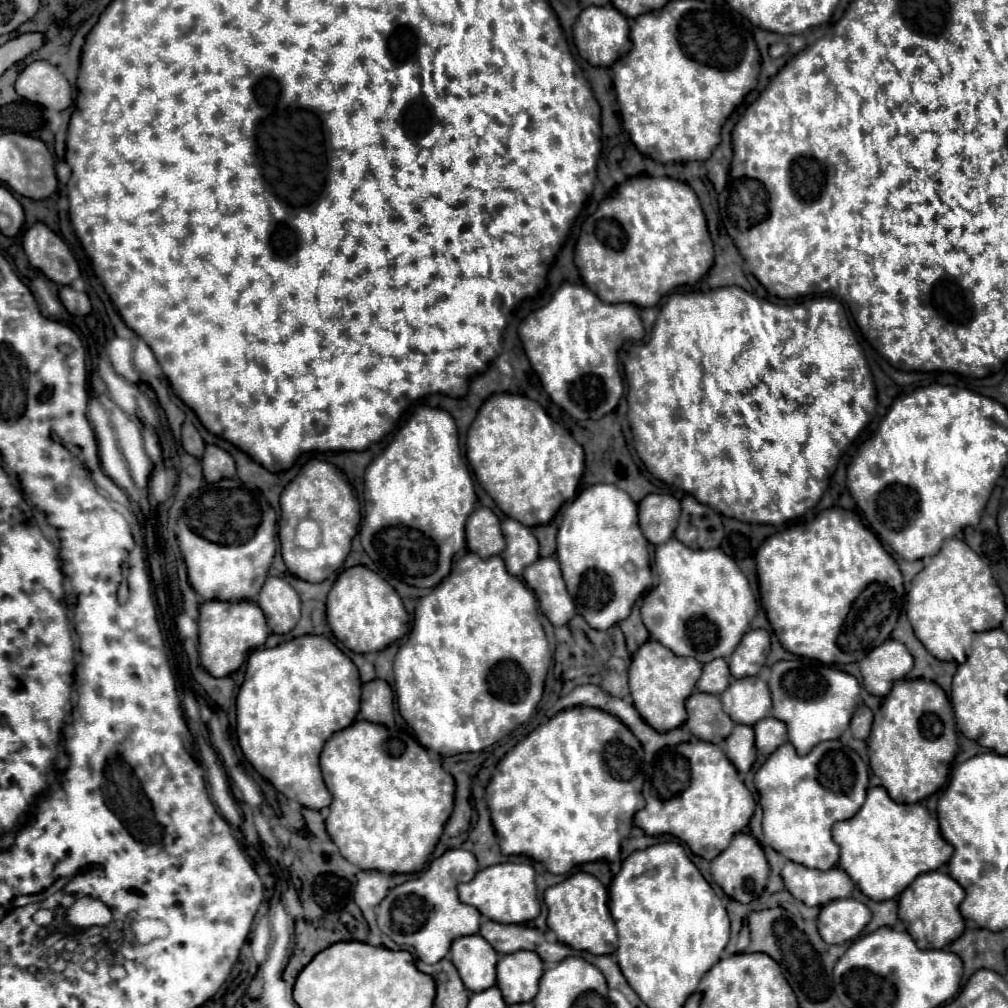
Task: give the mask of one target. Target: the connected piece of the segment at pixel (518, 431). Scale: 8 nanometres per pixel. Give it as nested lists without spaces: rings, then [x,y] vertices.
[[[512,393],[494,394],[482,404],[466,436],[466,458],[476,480],[490,494],[496,506],[506,516],[530,528],[548,524],[560,506],[576,496],[584,472],[584,450],[572,434],[555,422],[538,402]]]

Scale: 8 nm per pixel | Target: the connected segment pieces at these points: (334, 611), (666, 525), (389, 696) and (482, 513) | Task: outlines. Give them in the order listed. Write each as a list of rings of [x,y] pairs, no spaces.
[[[366,566],[344,570],[328,592],[326,620],[334,636],[352,652],[366,654],[384,650],[408,632],[408,614],[396,590]]]
[[[650,494],[638,504],[640,530],[650,544],[668,542],[674,536],[680,502],[670,494]]]
[[[372,680],[362,686],[362,706],[360,718],[382,724],[386,728],[394,726],[394,694],[384,680]]]
[[[478,508],[466,522],[466,544],[468,550],[480,558],[496,556],[504,550],[504,538],[500,532],[500,520],[490,508]]]

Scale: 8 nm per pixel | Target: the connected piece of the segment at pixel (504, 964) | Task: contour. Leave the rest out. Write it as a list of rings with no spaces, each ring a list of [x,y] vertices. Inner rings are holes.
[[[520,950],[506,954],[498,960],[498,988],[506,1004],[530,1002],[538,992],[540,976],[544,974],[544,964],[538,954],[530,950]]]

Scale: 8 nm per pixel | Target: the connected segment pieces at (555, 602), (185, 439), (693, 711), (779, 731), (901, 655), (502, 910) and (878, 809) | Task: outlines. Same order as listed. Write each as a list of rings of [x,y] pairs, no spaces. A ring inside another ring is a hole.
[[[538,558],[534,564],[530,564],[524,570],[524,580],[526,584],[536,592],[540,610],[546,614],[546,618],[552,622],[552,626],[566,626],[570,618],[574,616],[574,602],[570,602],[570,594],[566,590],[566,584],[562,582],[562,572],[558,566],[556,558]]]
[[[184,422],[182,426],[182,448],[194,458],[202,458],[204,454],[204,440],[200,438],[192,422]]]
[[[694,692],[686,700],[686,710],[688,710],[686,728],[698,740],[712,742],[712,744],[722,744],[734,728],[734,722],[722,710],[720,698],[714,696],[714,694]]]
[[[764,718],[754,726],[756,748],[762,756],[770,756],[778,746],[786,744],[786,726],[776,718]]]
[[[886,640],[860,660],[862,684],[874,696],[886,696],[896,680],[902,680],[914,666],[912,654],[902,642]]]
[[[496,864],[480,870],[472,882],[458,886],[460,900],[478,908],[478,912],[494,922],[502,924],[524,924],[540,914],[540,902],[536,896],[534,868],[530,864]]]
[[[880,786],[868,788],[866,802],[856,816],[836,822],[834,842],[840,846],[840,868],[852,878],[858,890],[874,902],[898,898],[918,874],[944,866],[954,848],[942,838],[938,820],[922,804],[898,804]]]

